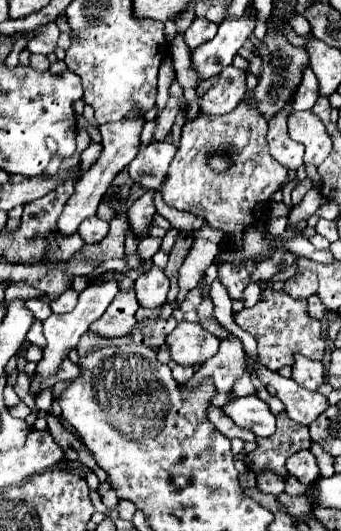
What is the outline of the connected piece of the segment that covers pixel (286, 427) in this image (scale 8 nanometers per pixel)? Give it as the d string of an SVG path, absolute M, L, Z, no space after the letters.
M286 413L278 417L276 433L266 439L258 439L258 451L252 451L246 455L244 463L250 471L274 471L284 481L288 477L286 471L286 459L300 449L310 447L310 435L308 427L302 427L294 423Z

